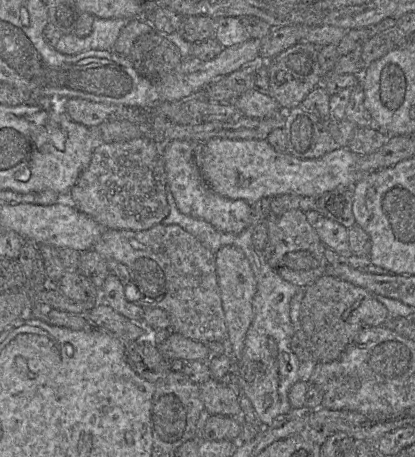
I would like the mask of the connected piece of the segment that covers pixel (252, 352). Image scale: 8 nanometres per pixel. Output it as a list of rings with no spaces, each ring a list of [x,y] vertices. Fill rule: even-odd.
[[[169,187],[166,188],[166,198],[170,211],[161,223],[178,224],[214,253],[227,245],[238,247],[250,262],[257,281],[257,291],[252,302],[254,320],[246,334],[241,360],[233,363],[233,387],[238,394],[244,394],[249,398],[260,425],[269,426],[279,416],[286,415],[292,409],[288,393],[300,380],[298,370],[302,361],[291,348],[291,339],[295,331],[290,318],[290,302],[300,287],[283,279],[268,264],[263,251],[255,248],[252,239],[255,223],[238,234],[222,232],[207,221],[182,213]]]

